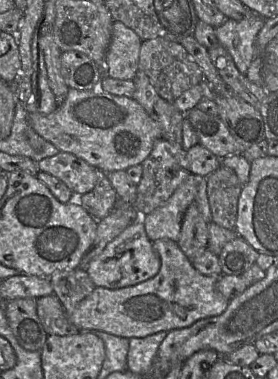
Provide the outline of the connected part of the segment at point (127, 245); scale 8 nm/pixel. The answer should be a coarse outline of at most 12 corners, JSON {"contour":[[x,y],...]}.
{"contour":[[141,220],[126,227],[85,270],[96,287],[153,278],[160,257]]}

